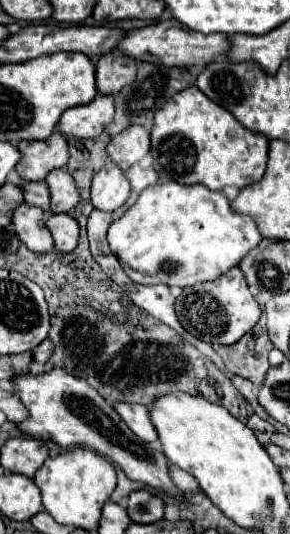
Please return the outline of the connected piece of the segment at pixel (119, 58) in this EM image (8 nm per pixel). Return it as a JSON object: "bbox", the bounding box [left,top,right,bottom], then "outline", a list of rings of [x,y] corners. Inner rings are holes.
{"bbox":[96,51,136,95],"outline":[[[110,51],[100,57],[96,63],[96,89],[100,95],[114,95],[122,87],[134,83],[136,79],[136,61]]]}

